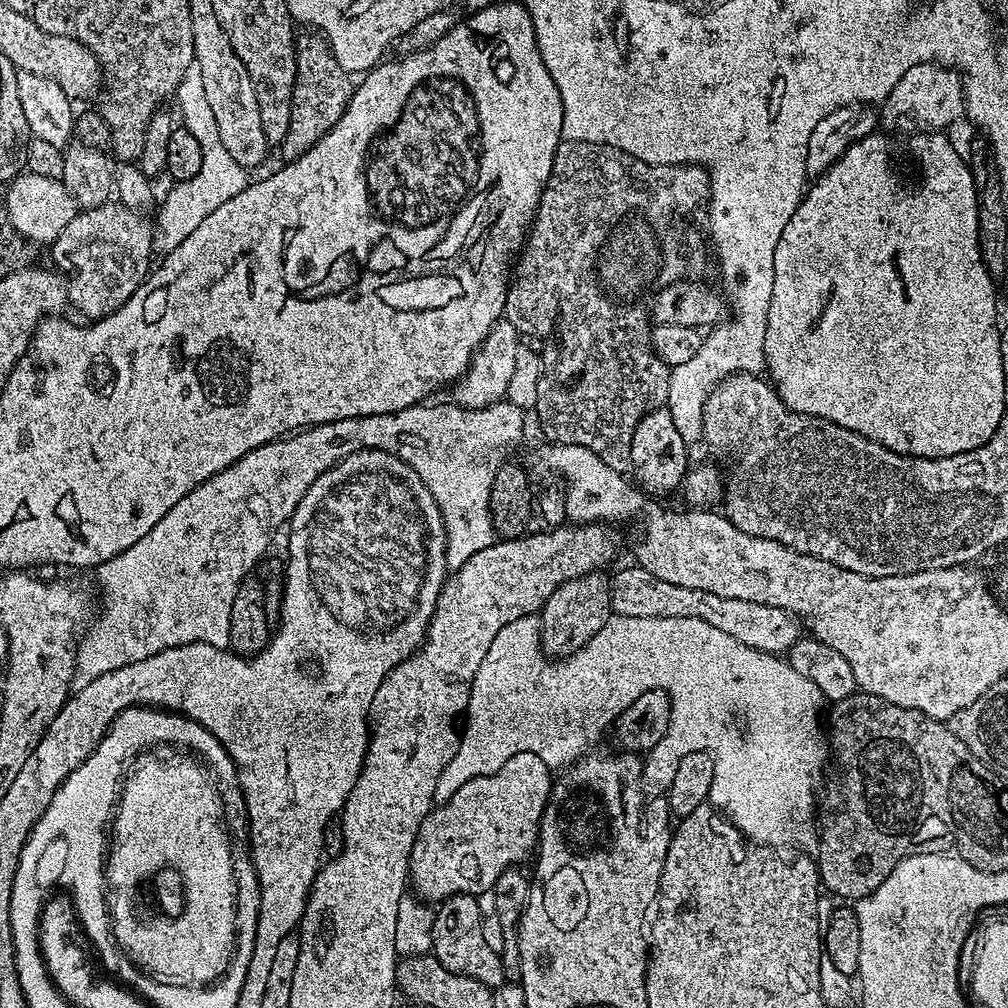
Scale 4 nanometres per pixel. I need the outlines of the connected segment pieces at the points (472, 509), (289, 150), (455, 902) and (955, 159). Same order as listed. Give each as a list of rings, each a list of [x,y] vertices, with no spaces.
[[[421,402],[390,414],[370,414],[316,424],[258,446],[258,450],[250,450],[250,454],[238,458],[238,462],[229,468],[190,490],[162,522],[152,527],[150,534],[138,538],[138,542],[130,546],[128,568],[112,568],[112,592],[98,592],[98,615],[88,625],[76,650],[75,687],[86,686],[94,682],[94,678],[110,674],[110,670],[130,666],[130,662],[154,658],[154,654],[162,654],[162,650],[174,646],[209,644],[228,648],[230,606],[234,606],[234,594],[238,594],[241,582],[251,573],[248,571],[263,558],[276,531],[279,528],[281,531],[292,519],[298,502],[302,502],[306,490],[314,486],[316,479],[342,458],[367,448],[389,452],[402,458],[402,462],[411,468],[422,470],[426,486],[444,515],[449,569],[462,567],[478,554],[478,550],[486,550],[496,543],[498,537],[490,518],[490,486],[501,461],[472,464],[472,440],[440,440],[440,402]]]
[[[304,30],[296,37],[296,81],[290,106],[290,126],[286,138],[278,146],[285,161],[297,160],[331,130],[342,118],[354,91],[349,69],[338,66],[327,40],[312,30]]]
[[[467,892],[439,901],[434,912],[431,955],[435,956],[438,962],[442,962],[446,970],[462,974],[466,978],[474,978],[487,988],[495,990],[505,983],[504,963],[500,961],[500,953],[490,950],[485,936],[482,935],[479,899]]]
[[[877,130],[877,131],[874,131],[874,132],[872,132],[872,133],[871,133],[871,134],[869,134],[869,136],[866,136],[866,137],[864,137],[864,138],[862,138],[862,139],[861,139],[861,140],[855,140],[855,142],[854,142],[854,143],[853,143],[853,144],[852,144],[852,145],[850,145],[850,146],[849,146],[849,147],[848,147],[848,148],[847,148],[847,150],[845,150],[845,151],[844,151],[844,153],[843,153],[843,154],[842,154],[842,158],[838,158],[838,162],[834,162],[834,166],[830,166],[830,167],[829,167],[829,168],[827,168],[827,170],[825,170],[825,172],[822,172],[822,173],[819,173],[819,175],[817,175],[817,176],[816,176],[816,177],[815,177],[815,179],[813,179],[813,180],[816,180],[816,181],[814,181],[814,182],[813,182],[813,184],[812,184],[812,181],[811,181],[811,183],[809,183],[809,184],[808,184],[808,185],[807,185],[807,188],[806,188],[806,191],[805,191],[805,193],[804,193],[804,195],[803,195],[803,196],[801,196],[801,198],[800,198],[800,205],[799,205],[799,206],[798,206],[798,207],[796,207],[796,212],[795,212],[795,213],[794,213],[794,215],[792,215],[792,217],[791,217],[791,218],[790,218],[790,222],[786,222],[786,230],[782,230],[782,238],[778,238],[778,246],[777,246],[777,248],[775,248],[775,249],[774,249],[774,294],[773,294],[773,295],[772,295],[772,297],[771,297],[771,298],[770,298],[770,310],[769,310],[769,311],[768,311],[768,321],[767,321],[767,322],[766,322],[766,350],[765,350],[765,351],[764,351],[764,363],[765,363],[765,365],[766,365],[766,372],[767,372],[767,375],[768,375],[768,376],[769,376],[769,377],[770,377],[770,380],[771,380],[771,383],[772,383],[772,384],[773,384],[773,385],[774,385],[774,387],[775,387],[775,390],[776,390],[776,393],[777,393],[777,394],[779,394],[779,395],[780,395],[780,400],[781,400],[781,402],[782,402],[782,403],[783,403],[783,404],[785,404],[785,405],[786,405],[786,406],[787,406],[787,407],[788,407],[788,408],[789,408],[789,409],[790,409],[790,410],[791,410],[791,412],[797,412],[797,413],[798,413],[798,414],[810,414],[810,415],[811,415],[811,416],[817,416],[817,417],[818,417],[818,418],[826,418],[826,419],[827,419],[827,420],[829,420],[829,421],[830,421],[830,422],[834,422],[834,423],[835,423],[835,424],[837,424],[837,425],[838,425],[838,426],[842,426],[842,427],[843,427],[843,428],[845,428],[845,429],[846,429],[846,430],[854,430],[854,431],[855,431],[855,432],[857,432],[857,433],[858,433],[858,434],[862,434],[862,435],[863,435],[863,436],[865,436],[865,437],[866,437],[866,438],[870,438],[870,439],[871,439],[871,440],[873,440],[873,441],[874,441],[874,442],[878,442],[878,443],[879,443],[879,444],[881,444],[881,445],[882,445],[882,446],[886,446],[886,447],[887,447],[887,448],[889,448],[889,449],[890,449],[890,450],[894,450],[894,451],[895,451],[895,452],[901,452],[901,453],[902,453],[902,454],[906,454],[906,455],[907,455],[907,456],[921,456],[921,457],[922,457],[922,458],[934,458],[934,457],[935,457],[935,456],[953,456],[953,455],[954,455],[954,454],[962,454],[962,453],[963,453],[963,452],[969,452],[969,451],[970,451],[970,450],[974,450],[974,449],[975,449],[975,448],[977,448],[977,447],[978,447],[978,446],[982,446],[982,445],[983,445],[983,444],[985,444],[985,442],[987,442],[987,441],[988,441],[988,439],[990,439],[990,438],[991,438],[991,437],[992,437],[992,435],[993,435],[993,434],[994,434],[994,430],[998,430],[998,426],[999,426],[999,425],[1000,425],[1000,423],[1002,423],[1002,422],[1003,422],[1003,421],[1004,421],[1004,420],[1005,420],[1005,419],[1006,419],[1006,412],[1004,412],[1004,408],[1006,408],[1006,402],[1005,402],[1005,400],[1004,400],[1004,399],[1003,399],[1003,398],[1002,398],[1002,350],[1001,350],[1001,349],[1000,349],[1000,328],[999,328],[999,327],[998,327],[998,323],[997,323],[997,324],[996,324],[996,288],[997,288],[997,285],[996,285],[996,284],[995,284],[995,283],[994,283],[994,281],[993,281],[993,278],[992,278],[992,275],[991,275],[991,274],[989,274],[989,272],[988,272],[988,271],[987,271],[987,270],[986,270],[986,266],[985,266],[985,265],[984,265],[984,259],[983,259],[983,258],[982,258],[982,254],[981,254],[981,253],[980,253],[980,243],[979,243],[979,242],[978,242],[978,198],[977,198],[977,197],[976,197],[976,191],[975,191],[975,190],[974,190],[974,178],[973,178],[973,177],[972,177],[972,170],[971,170],[971,167],[969,167],[969,165],[968,165],[968,164],[967,164],[967,163],[966,163],[966,160],[965,160],[965,157],[964,157],[964,156],[963,156],[963,155],[962,155],[962,152],[961,152],[961,156],[962,156],[962,157],[960,157],[960,152],[959,152],[959,150],[958,150],[958,149],[956,149],[956,148],[955,148],[955,146],[954,146],[954,145],[952,145],[952,144],[951,144],[951,142],[950,142],[950,141],[948,141],[948,140],[947,140],[947,138],[946,138],[946,137],[944,137],[944,136],[947,136],[947,135],[945,135],[945,133],[944,133],[944,132],[943,132],[943,131],[940,131],[940,130],[916,130],[916,131],[913,131],[913,133],[914,133],[914,134],[913,134],[913,136],[904,136],[904,137],[900,137],[900,136],[887,136],[887,134],[886,134],[886,133],[884,133],[884,132],[883,132],[883,130]]]

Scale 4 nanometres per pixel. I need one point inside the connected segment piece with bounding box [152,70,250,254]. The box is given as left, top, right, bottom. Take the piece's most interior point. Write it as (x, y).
(189, 202)

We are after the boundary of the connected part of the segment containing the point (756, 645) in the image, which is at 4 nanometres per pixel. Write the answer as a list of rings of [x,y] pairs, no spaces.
[[[631,567],[611,577],[615,615],[626,618],[698,618],[754,650],[773,654],[787,653],[802,639],[801,621],[778,606],[745,602],[743,598],[718,598],[718,594],[710,594],[710,590],[690,590],[690,586],[678,586],[678,582],[662,582],[662,578],[654,578],[650,570]]]

